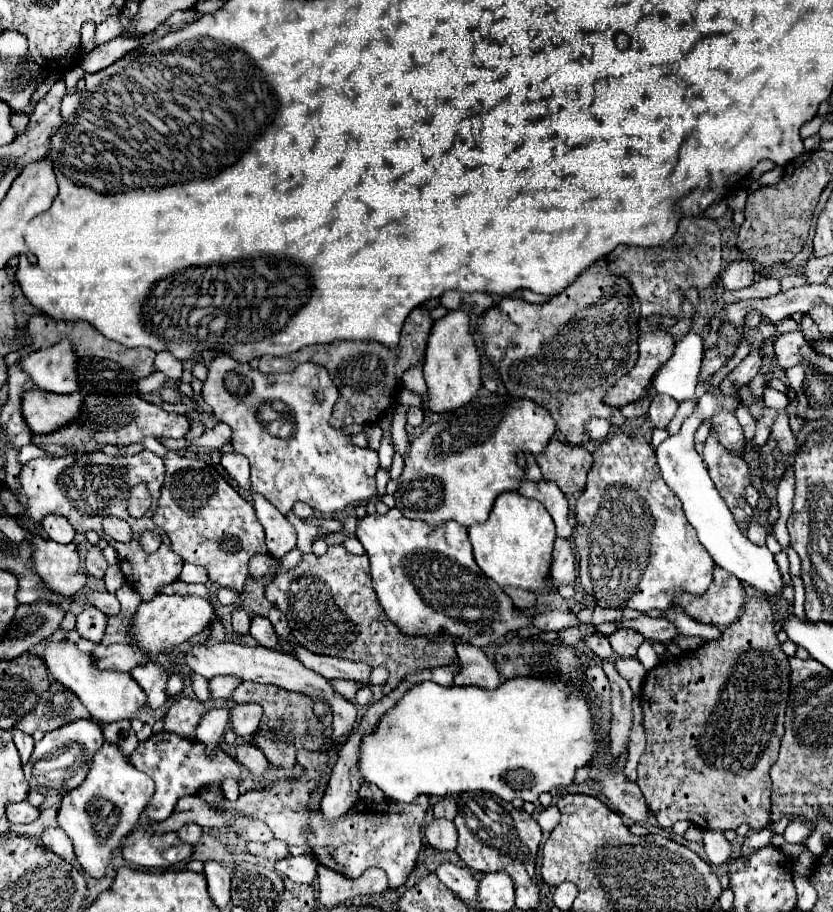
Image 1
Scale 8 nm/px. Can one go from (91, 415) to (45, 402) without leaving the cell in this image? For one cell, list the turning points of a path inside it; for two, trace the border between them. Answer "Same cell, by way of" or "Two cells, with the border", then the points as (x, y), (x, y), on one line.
Two cells, with the border (37, 434), (49, 435), (61, 428), (61, 426), (68, 426), (70, 423), (77, 422), (77, 418), (81, 413), (81, 406), (84, 404), (84, 395)

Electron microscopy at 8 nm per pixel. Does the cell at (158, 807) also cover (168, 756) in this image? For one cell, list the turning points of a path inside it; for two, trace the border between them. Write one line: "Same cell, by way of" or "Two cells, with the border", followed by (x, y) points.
Same cell, by way of (165, 798), (174, 787)

